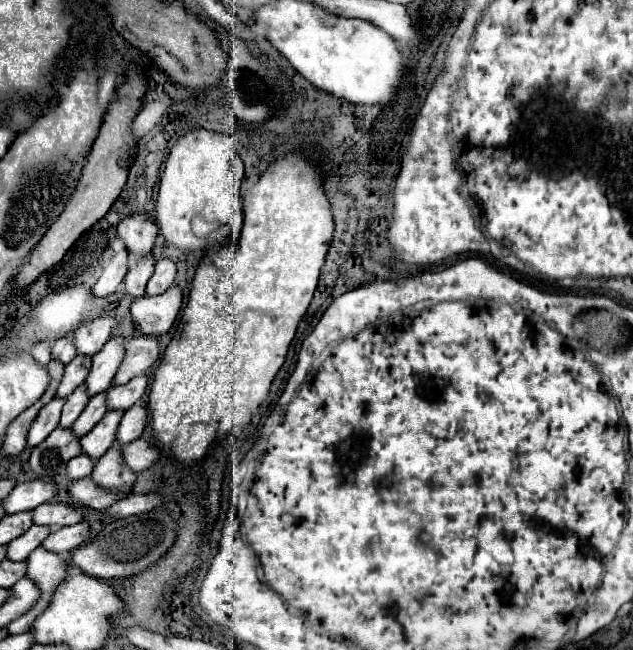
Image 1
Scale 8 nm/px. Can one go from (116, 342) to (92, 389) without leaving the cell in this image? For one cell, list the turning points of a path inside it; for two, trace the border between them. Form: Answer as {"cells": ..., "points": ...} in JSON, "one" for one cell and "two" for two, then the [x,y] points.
{"cells":"one","points":[[111,366]]}

